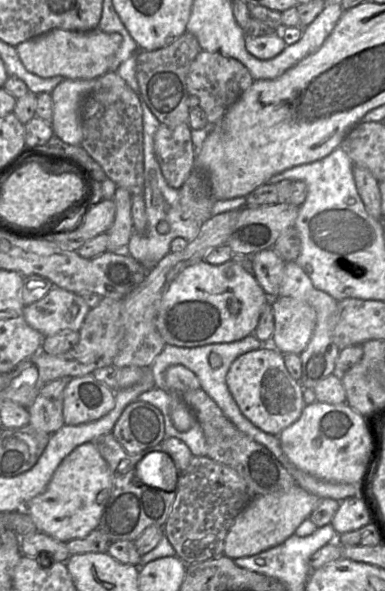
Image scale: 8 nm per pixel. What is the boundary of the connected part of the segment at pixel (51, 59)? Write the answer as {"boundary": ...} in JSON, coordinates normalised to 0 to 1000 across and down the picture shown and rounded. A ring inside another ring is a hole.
{"boundary":[[[135,49],[47,74],[42,85],[65,115],[106,132],[161,129],[169,134],[249,135],[286,120],[314,73],[309,56],[273,56],[257,49],[229,54]]]}

